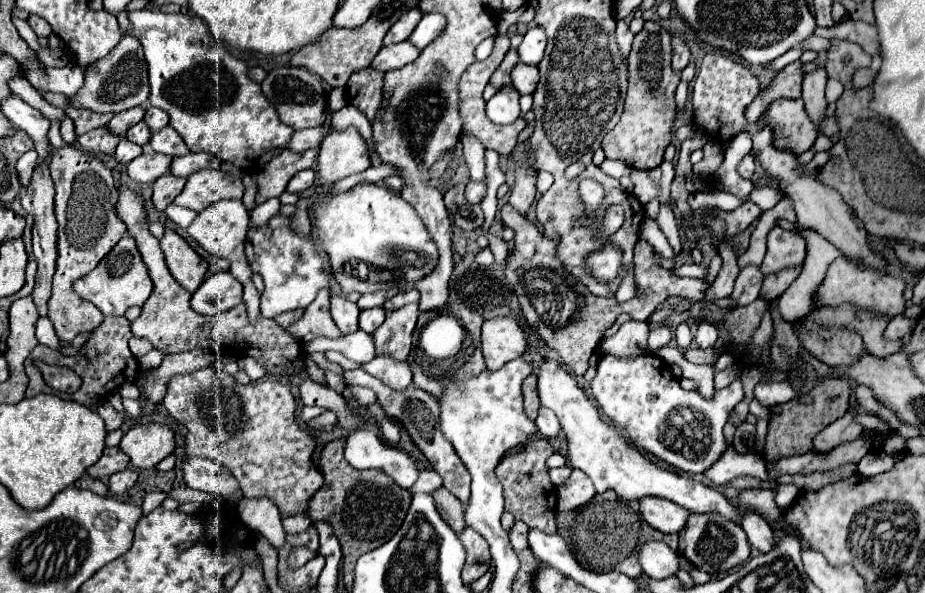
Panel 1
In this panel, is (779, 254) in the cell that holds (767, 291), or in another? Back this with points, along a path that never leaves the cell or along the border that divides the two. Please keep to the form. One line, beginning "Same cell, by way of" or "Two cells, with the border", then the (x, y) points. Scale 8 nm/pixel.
Two cells, with the border (765, 276), (772, 273), (777, 273), (778, 271), (787, 269), (791, 266), (799, 266), (799, 264), (803, 264)

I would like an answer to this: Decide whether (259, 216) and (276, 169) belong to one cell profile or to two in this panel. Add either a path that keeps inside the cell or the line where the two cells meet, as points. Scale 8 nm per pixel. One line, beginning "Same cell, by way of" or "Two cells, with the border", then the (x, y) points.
Two cells, with the border (257, 206), (261, 205), (262, 203), (265, 203), (266, 201), (269, 201), (270, 199), (280, 198)

